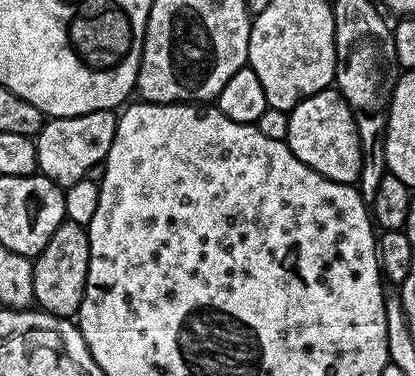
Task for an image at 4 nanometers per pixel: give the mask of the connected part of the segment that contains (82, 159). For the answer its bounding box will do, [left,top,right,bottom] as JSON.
[35,109,117,187]

